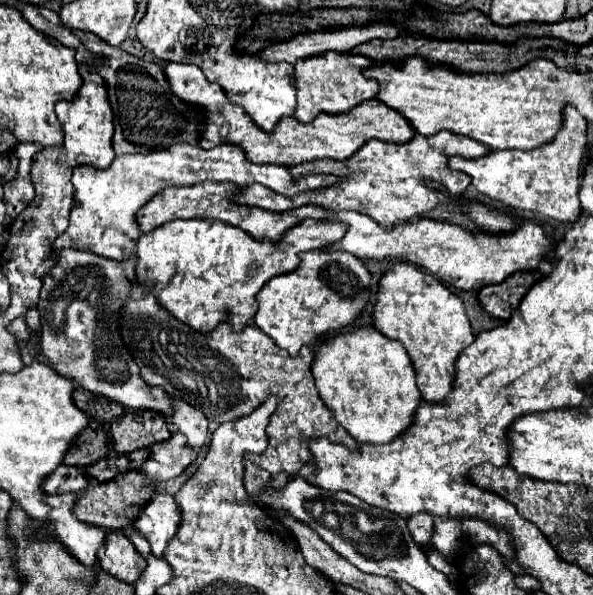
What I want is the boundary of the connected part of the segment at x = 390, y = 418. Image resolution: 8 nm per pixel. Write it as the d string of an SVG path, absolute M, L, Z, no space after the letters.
M373 326L357 328L345 334L337 334L329 340L319 342L313 346L315 360L311 364L311 372L319 390L319 396L323 398L325 406L333 412L337 422L357 440L357 442L373 442L373 444L385 444L391 442L395 436L403 434L411 426L411 416L421 402L421 392L417 392L415 384L415 370L407 358L407 350L403 344L383 336Z

